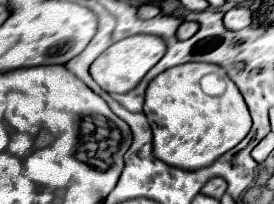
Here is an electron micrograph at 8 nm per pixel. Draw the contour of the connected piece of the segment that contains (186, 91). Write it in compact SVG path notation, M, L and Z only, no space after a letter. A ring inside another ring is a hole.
M185 63L157 75L147 87L143 113L153 129L153 155L167 165L187 171L211 165L241 143L251 129L251 115L237 85L219 65L211 63ZM207 73L217 73L225 79L227 89L223 95L211 97L203 93L199 81Z

